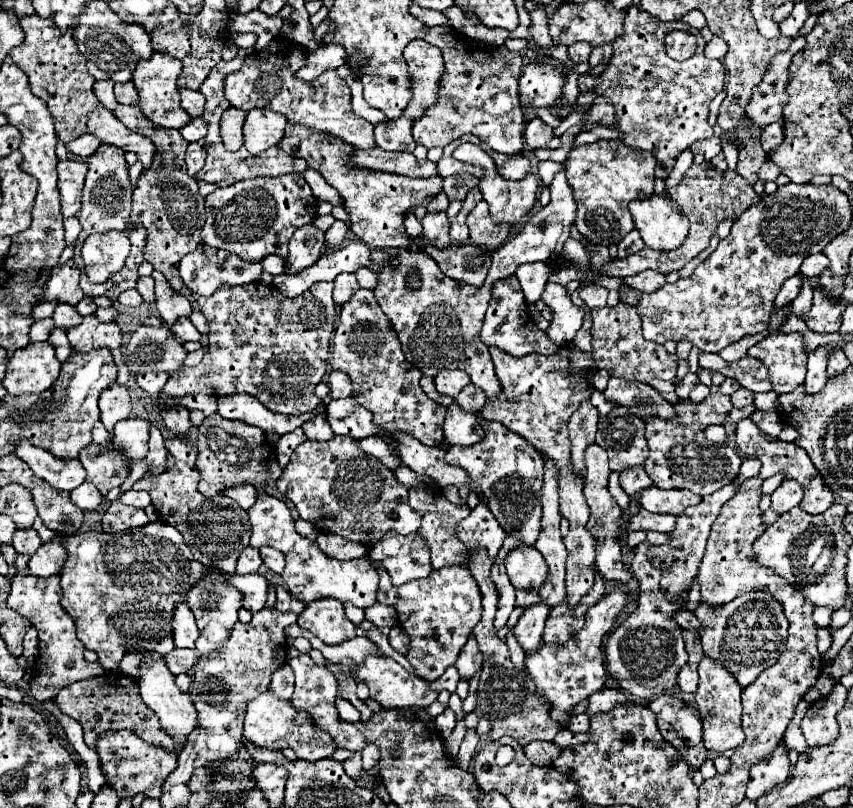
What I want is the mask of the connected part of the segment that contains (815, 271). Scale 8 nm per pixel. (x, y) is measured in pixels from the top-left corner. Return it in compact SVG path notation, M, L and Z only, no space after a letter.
M816 253L816 255L810 255L808 259L804 259L800 271L812 279L812 277L818 277L824 269L828 269L828 257L824 253Z

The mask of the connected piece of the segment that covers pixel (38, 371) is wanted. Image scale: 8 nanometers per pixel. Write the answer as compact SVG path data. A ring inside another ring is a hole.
M30 343L10 357L2 385L10 395L40 393L52 387L58 379L60 361L56 361L50 343Z

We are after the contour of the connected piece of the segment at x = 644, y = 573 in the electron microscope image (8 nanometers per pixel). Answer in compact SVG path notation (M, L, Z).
M642 541L636 547L630 567L640 583L638 607L614 629L606 645L608 673L620 683L624 691L632 693L644 703L652 701L656 695L670 691L676 685L678 671L686 663L682 627L674 621L674 615L686 609L688 601L668 601L668 593L660 589L660 577L664 569L656 569L652 565L650 557L646 555L650 549L652 545L648 541Z

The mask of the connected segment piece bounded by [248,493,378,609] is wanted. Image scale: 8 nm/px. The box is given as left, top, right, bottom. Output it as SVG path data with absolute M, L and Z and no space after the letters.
M258 493L256 503L248 509L248 517L252 523L250 545L256 549L260 549L262 545L268 545L286 555L286 569L282 571L282 579L288 591L304 605L324 597L332 597L342 603L352 603L362 609L374 605L376 591L378 591L378 573L374 571L374 567L368 563L366 557L352 559L352 561L336 561L328 557L324 551L320 551L316 541L304 539L296 533L294 521L290 517L290 509L286 507L286 503L266 493Z

